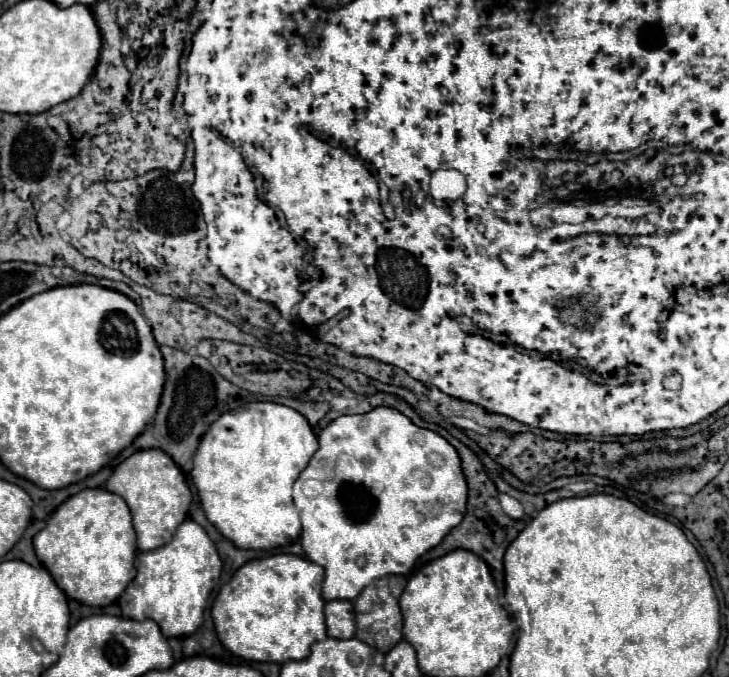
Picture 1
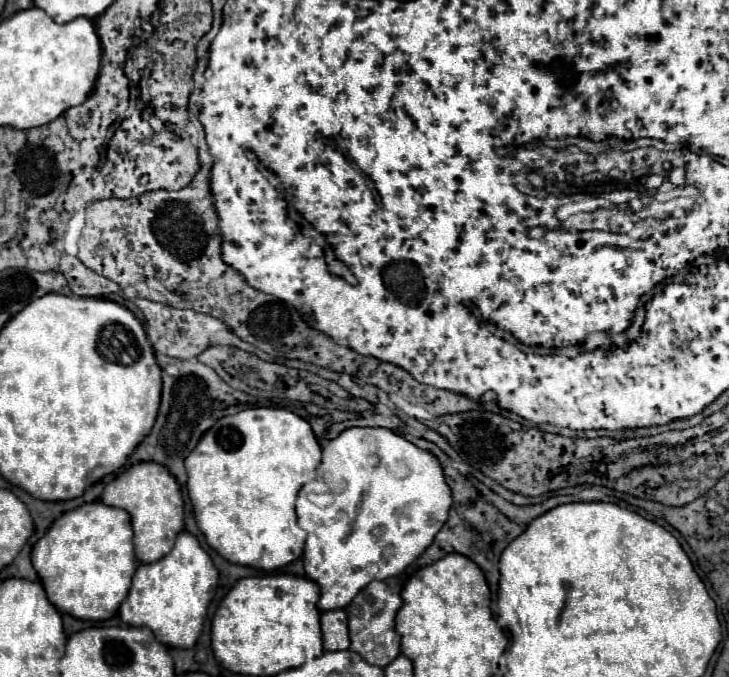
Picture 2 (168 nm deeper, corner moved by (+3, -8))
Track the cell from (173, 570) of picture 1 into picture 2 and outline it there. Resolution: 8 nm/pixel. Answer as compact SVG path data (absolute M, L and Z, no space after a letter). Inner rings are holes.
M180 532L170 554L154 564L138 566L130 594L120 606L120 618L130 626L150 628L154 638L166 646L194 648L216 584L218 570L206 550L190 532Z

